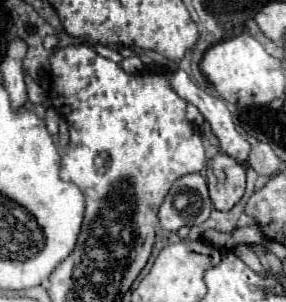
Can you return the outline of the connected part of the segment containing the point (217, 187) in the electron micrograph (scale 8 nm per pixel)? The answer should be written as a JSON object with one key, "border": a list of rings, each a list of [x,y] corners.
{"border":[[[218,153],[208,161],[205,178],[208,179],[210,199],[220,211],[232,209],[244,195],[246,169],[224,153]]]}

